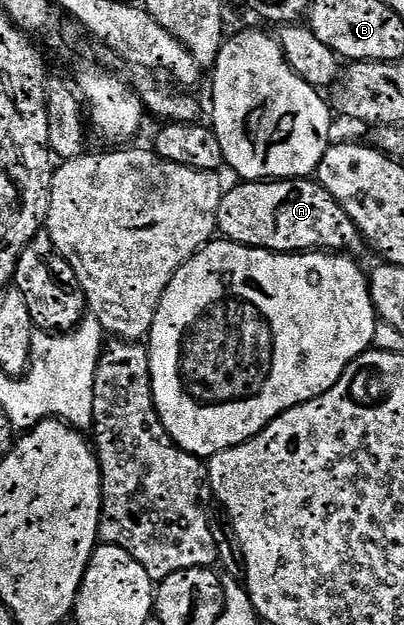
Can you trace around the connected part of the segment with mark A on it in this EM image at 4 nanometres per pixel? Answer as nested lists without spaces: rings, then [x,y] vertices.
[[[313,178],[242,181],[223,194],[218,231],[246,247],[276,252],[355,253],[364,247],[362,233],[321,183]]]

